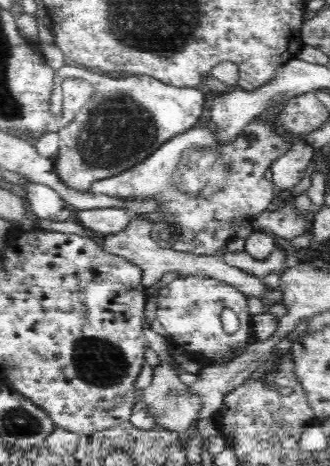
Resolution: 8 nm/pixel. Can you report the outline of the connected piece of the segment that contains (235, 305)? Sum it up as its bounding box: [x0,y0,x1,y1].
[156,276,253,366]

